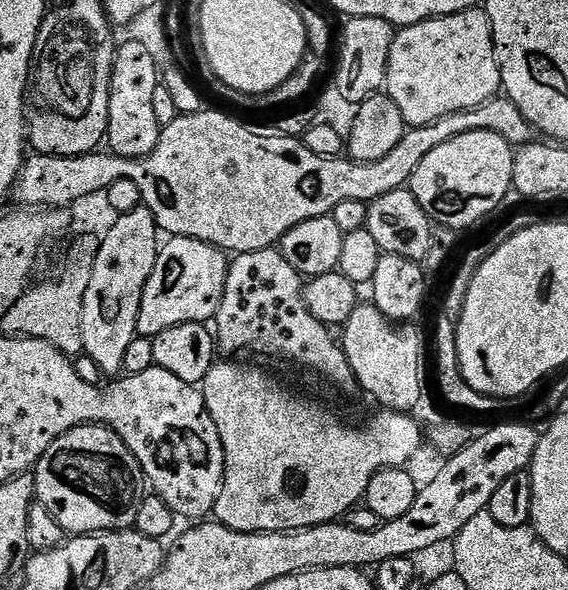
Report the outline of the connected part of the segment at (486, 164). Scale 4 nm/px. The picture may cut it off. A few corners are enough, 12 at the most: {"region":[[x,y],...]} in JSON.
{"region":[[463,132],[407,188],[438,227],[465,230],[511,194],[513,145]]}

